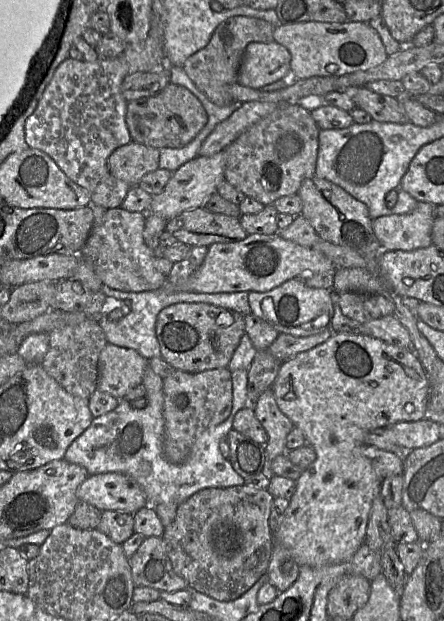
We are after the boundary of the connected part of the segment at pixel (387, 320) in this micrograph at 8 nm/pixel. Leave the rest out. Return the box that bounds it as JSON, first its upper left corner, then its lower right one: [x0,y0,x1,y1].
[362,315,412,350]

